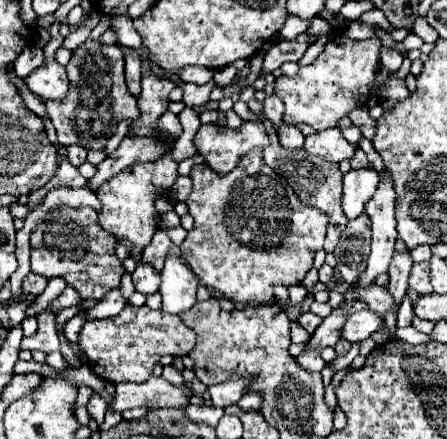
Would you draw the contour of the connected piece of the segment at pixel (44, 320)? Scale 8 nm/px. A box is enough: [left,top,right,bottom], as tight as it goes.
[21,310,60,353]

